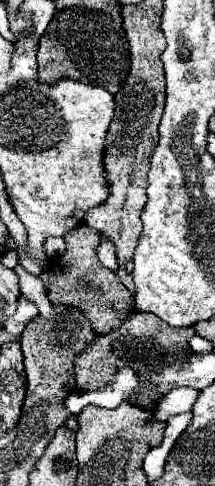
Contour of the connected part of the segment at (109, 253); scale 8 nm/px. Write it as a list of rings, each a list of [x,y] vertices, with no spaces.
[[[102,241],[98,247],[98,259],[106,269],[118,271],[118,259],[116,259],[116,251],[114,245],[110,241]]]

